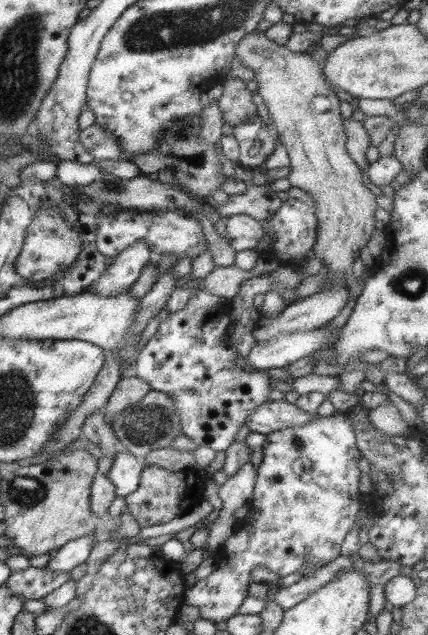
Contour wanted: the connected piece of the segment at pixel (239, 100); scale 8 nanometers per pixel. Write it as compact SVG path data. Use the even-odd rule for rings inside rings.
M223 78L222 93L217 105L222 111L223 124L234 126L248 120L256 114L256 107L251 101L251 92L240 78Z

